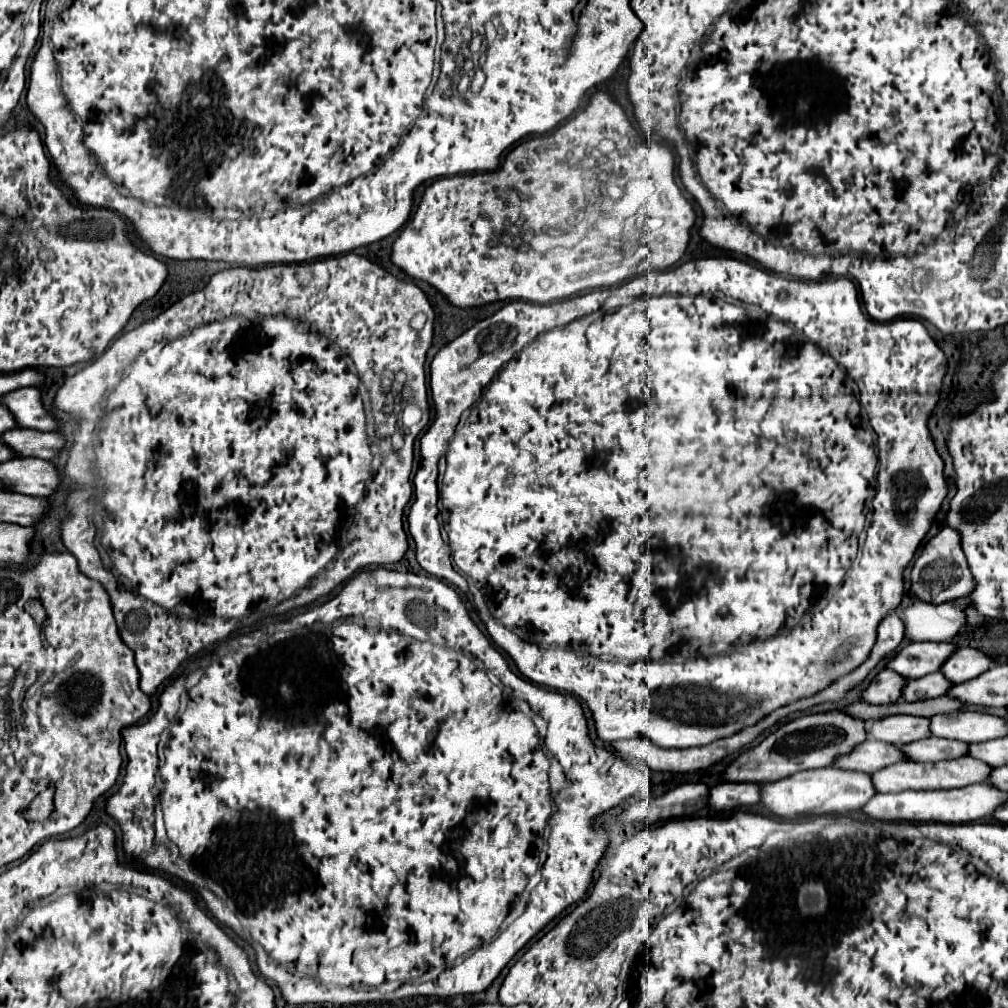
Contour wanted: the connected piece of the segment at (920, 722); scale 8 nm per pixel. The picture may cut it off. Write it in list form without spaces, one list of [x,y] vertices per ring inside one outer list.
[[[893,714],[881,720],[875,720],[869,728],[869,738],[891,742],[891,744],[907,744],[917,742],[919,738],[929,738],[929,718],[909,716],[909,714]]]

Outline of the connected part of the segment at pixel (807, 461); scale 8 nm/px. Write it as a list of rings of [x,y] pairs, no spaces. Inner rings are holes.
[[[729,255],[689,260],[673,270],[651,272],[641,278],[633,278],[617,289],[597,290],[589,294],[587,290],[583,290],[551,304],[509,302],[499,312],[477,322],[459,338],[443,346],[431,362],[429,388],[435,416],[427,432],[419,440],[421,470],[417,470],[413,478],[415,500],[411,502],[407,516],[409,534],[415,542],[417,562],[427,574],[447,580],[461,590],[467,590],[467,580],[459,578],[451,564],[453,558],[455,566],[465,576],[469,576],[479,590],[483,590],[491,616],[509,628],[505,630],[493,618],[487,618],[485,628],[493,642],[513,658],[519,672],[531,682],[543,682],[553,690],[575,694],[583,702],[587,702],[589,710],[593,712],[599,738],[609,742],[615,742],[619,738],[649,738],[653,744],[663,748],[707,746],[707,742],[729,738],[731,734],[737,734],[739,730],[759,722],[759,718],[765,718],[771,710],[777,710],[779,706],[787,706],[791,702],[797,702],[799,698],[815,696],[819,690],[825,690],[831,682],[835,682],[835,678],[849,674],[851,670],[855,670],[855,666],[867,660],[867,654],[877,640],[879,622],[903,600],[903,572],[913,560],[919,542],[929,532],[935,514],[939,512],[941,502],[947,496],[943,460],[937,454],[935,442],[927,426],[929,416],[939,402],[945,374],[945,354],[927,334],[925,326],[913,318],[899,318],[889,324],[867,318],[861,312],[857,288],[851,280],[835,278],[827,282],[801,282],[775,272],[767,272]],[[763,280],[767,294],[761,294]],[[659,294],[703,294],[707,298]],[[614,295],[619,295],[629,304],[607,307],[607,299],[612,299]],[[719,298],[741,300],[743,304],[725,302]],[[843,368],[855,382],[849,380]],[[859,392],[861,406],[867,410],[871,426],[879,436],[877,496],[875,442],[873,432],[867,426],[863,408],[859,406]],[[443,454],[447,456],[447,470],[439,490],[443,502],[441,518],[445,522],[451,550],[447,550],[447,544],[441,538],[435,506],[439,498],[435,486],[437,462]],[[639,498],[647,498],[647,506],[643,506],[643,510],[639,510]],[[867,514],[871,514],[871,526],[867,530],[863,552],[861,556],[857,556],[857,542],[861,530],[865,528]],[[517,634],[531,642],[521,640]]]

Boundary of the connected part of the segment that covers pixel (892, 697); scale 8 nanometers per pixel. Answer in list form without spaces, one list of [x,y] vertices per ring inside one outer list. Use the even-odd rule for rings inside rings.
[[[885,668],[883,672],[879,672],[875,676],[875,680],[869,684],[869,688],[865,690],[863,698],[869,704],[889,704],[889,702],[899,702],[903,696],[903,682],[907,682],[907,678],[903,678],[901,674],[897,674],[895,670]]]

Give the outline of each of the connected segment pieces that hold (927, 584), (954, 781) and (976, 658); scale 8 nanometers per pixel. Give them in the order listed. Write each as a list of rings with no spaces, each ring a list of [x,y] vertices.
[[[947,526],[935,538],[931,538],[927,542],[921,556],[915,560],[913,570],[911,570],[911,590],[915,596],[919,596],[925,602],[941,604],[947,600],[967,596],[973,588],[975,588],[975,578],[971,578],[971,570],[967,566],[963,550],[961,550],[959,532],[951,530]]]
[[[955,758],[947,762],[897,762],[893,766],[887,766],[873,774],[873,784],[877,792],[903,792],[903,790],[953,790],[963,788],[969,784],[983,782],[987,778],[987,770],[993,770],[991,766],[985,766],[985,762],[979,762],[977,758]]]
[[[959,648],[941,668],[941,672],[955,684],[967,682],[973,676],[987,672],[995,660],[977,648]]]

